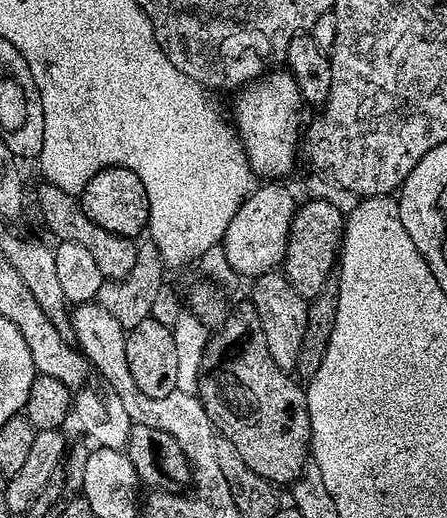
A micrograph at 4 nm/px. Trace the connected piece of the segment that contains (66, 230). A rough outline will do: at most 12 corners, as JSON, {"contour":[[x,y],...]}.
{"contour":[[36,192],[55,239],[90,250],[106,280],[134,267],[139,245],[90,222],[73,193]]}

